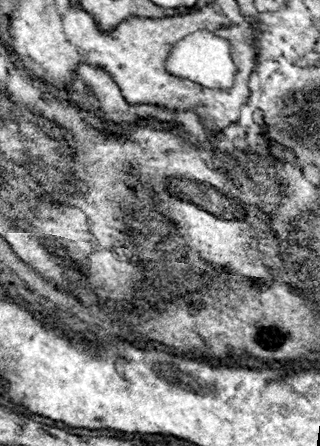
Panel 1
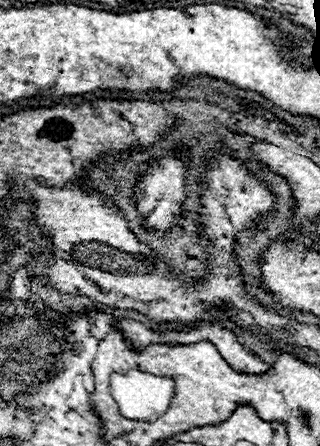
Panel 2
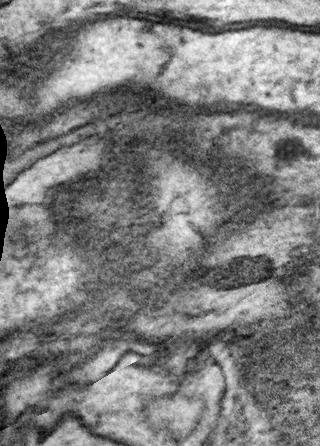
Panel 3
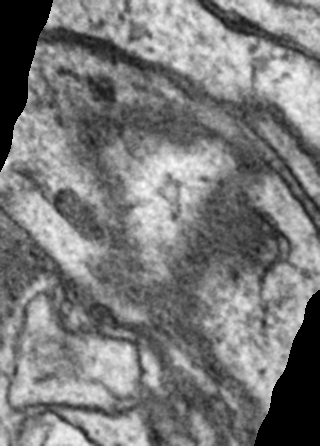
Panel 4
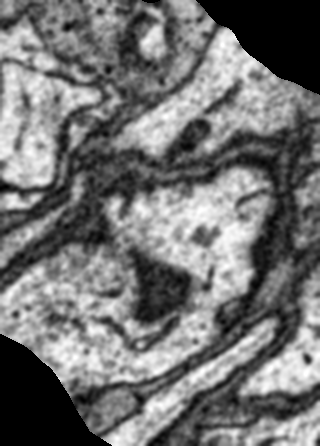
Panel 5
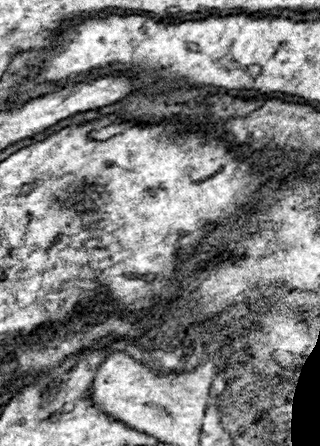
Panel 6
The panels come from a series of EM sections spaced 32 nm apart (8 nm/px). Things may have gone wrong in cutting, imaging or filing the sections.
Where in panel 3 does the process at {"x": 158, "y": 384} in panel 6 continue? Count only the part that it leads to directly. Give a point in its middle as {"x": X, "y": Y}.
{"x": 112, "y": 405}

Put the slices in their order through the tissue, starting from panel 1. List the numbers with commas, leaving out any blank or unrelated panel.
1, 2, 3, 4, 5, 6

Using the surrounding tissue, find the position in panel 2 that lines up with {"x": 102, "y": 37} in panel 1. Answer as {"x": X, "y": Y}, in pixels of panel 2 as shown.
{"x": 246, "y": 400}

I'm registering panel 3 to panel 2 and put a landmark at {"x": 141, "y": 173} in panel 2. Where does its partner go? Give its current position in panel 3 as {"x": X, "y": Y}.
{"x": 203, "y": 187}

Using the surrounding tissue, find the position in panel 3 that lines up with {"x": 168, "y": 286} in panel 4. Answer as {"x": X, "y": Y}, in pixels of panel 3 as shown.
{"x": 130, "y": 287}

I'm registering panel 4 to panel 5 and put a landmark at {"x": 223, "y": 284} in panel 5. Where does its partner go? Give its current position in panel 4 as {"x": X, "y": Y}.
{"x": 217, "y": 166}

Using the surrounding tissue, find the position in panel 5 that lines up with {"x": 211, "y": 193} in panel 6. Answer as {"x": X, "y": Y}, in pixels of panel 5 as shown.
{"x": 236, "y": 187}

